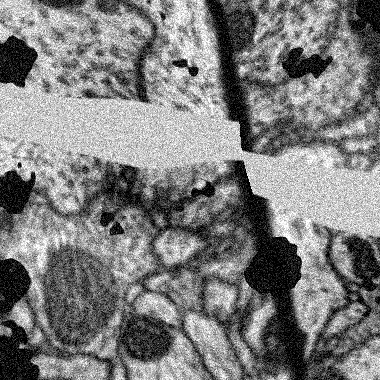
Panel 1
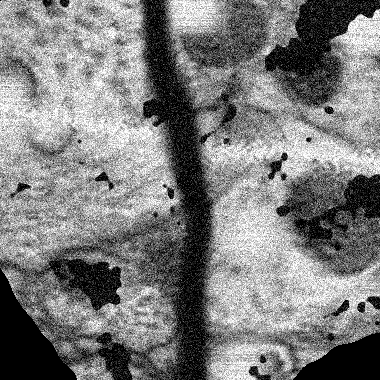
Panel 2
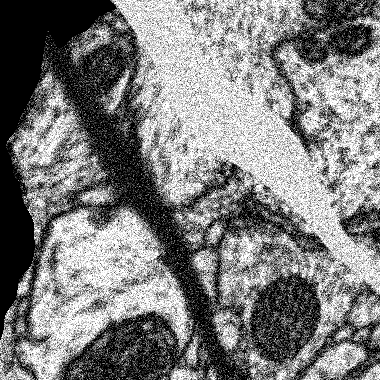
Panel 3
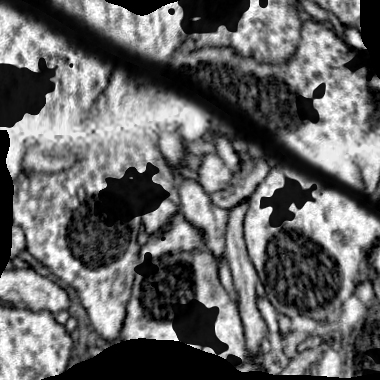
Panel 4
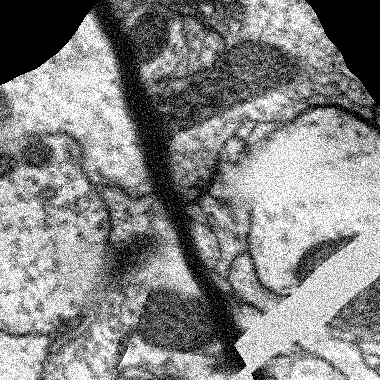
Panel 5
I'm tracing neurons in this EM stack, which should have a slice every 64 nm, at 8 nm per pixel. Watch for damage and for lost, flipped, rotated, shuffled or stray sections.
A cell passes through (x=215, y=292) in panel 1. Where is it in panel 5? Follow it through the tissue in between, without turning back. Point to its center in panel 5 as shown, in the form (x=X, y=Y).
(x=202, y=242)

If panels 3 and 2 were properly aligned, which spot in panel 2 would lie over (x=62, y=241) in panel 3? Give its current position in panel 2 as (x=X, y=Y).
(x=222, y=324)

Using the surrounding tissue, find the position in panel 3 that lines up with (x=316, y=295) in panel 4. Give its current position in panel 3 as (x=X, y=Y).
(x=112, y=379)

